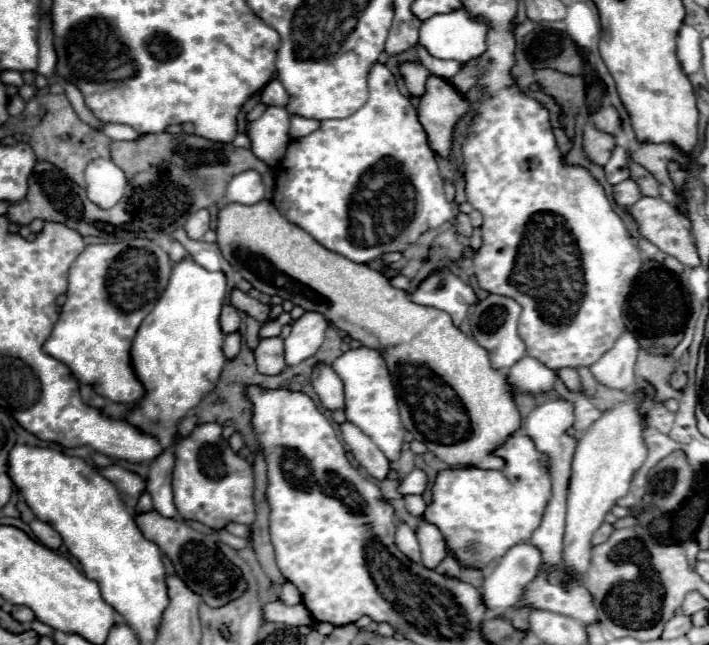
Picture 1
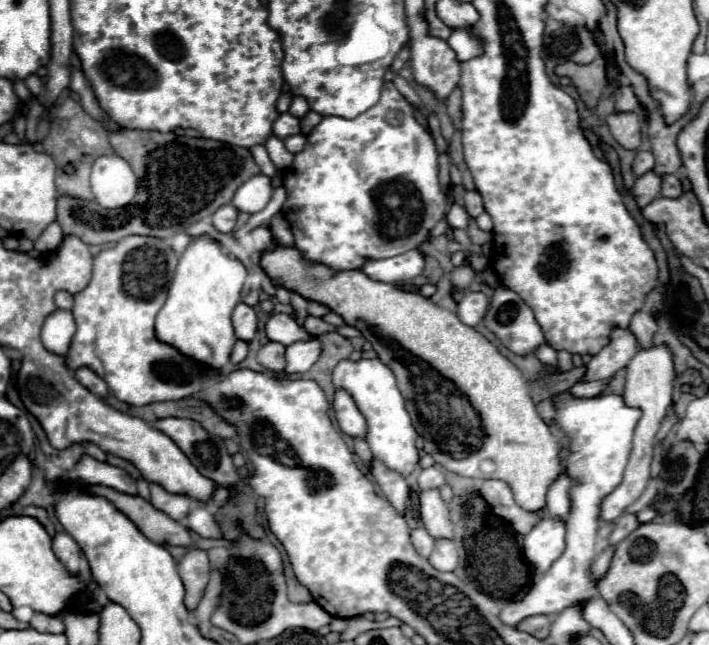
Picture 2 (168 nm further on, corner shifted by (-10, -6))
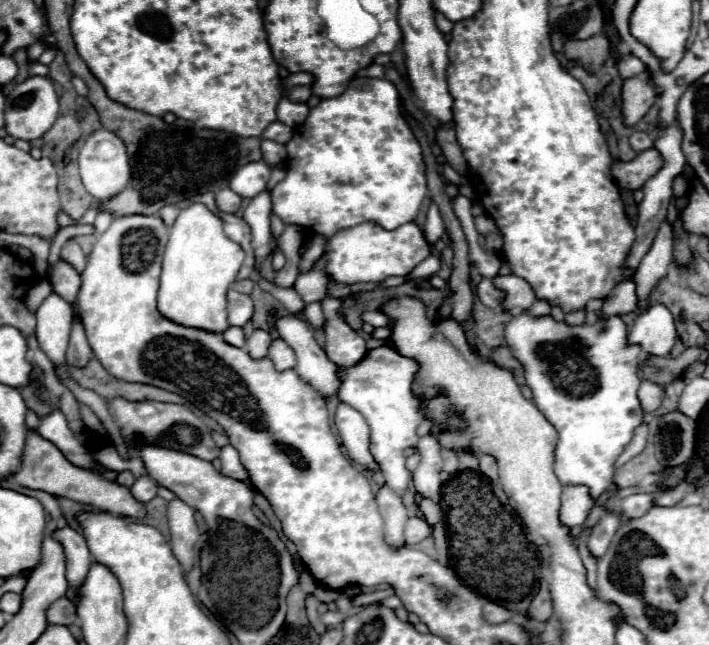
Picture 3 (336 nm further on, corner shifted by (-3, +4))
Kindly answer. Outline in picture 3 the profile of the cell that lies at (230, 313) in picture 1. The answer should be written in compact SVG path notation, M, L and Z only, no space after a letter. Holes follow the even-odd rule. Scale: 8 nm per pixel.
M236 290L228 292L228 322L230 326L244 326L252 318L254 306L250 296Z

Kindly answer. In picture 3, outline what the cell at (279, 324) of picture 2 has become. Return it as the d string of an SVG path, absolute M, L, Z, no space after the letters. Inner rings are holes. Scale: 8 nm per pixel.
M288 316L280 318L276 322L276 330L282 340L288 342L288 346L296 352L296 372L298 376L316 388L324 400L330 400L338 394L342 382L340 382L340 366L332 362L326 352L320 348L320 344L314 338L312 328L306 320Z

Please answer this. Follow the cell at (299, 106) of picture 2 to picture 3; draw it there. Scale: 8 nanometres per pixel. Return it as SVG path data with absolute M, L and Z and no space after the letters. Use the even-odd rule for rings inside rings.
M294 86L294 88L288 92L288 98L290 98L292 102L306 102L310 96L312 96L310 86Z

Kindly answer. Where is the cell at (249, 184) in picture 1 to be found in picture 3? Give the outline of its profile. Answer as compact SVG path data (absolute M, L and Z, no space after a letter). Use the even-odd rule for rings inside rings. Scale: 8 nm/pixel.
M252 162L244 168L238 168L230 180L230 188L242 198L254 198L266 188L270 178L270 166L264 162Z

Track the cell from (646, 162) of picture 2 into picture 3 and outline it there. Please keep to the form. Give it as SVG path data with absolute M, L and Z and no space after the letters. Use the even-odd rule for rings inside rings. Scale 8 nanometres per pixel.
M632 132L630 134L630 146L636 150L636 152L642 152L642 150L648 150L654 146L654 140L650 134L646 132Z

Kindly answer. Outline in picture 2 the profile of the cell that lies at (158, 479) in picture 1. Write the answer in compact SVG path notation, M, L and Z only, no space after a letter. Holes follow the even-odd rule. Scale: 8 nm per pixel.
M151 484L151 504L169 514L173 520L185 520L189 516L189 512L195 508L195 500L191 500L185 494L171 494L167 492L161 484Z

